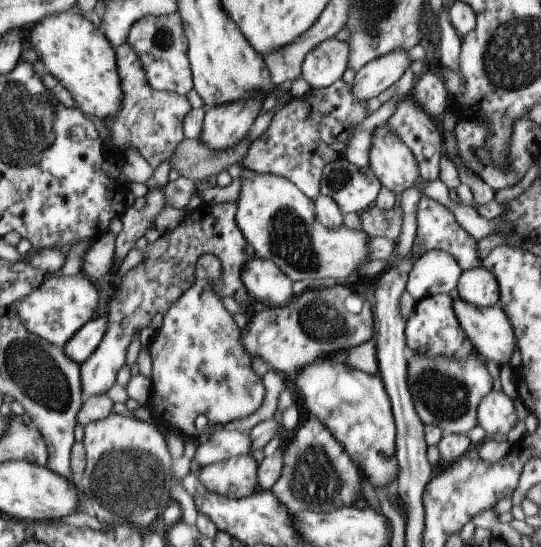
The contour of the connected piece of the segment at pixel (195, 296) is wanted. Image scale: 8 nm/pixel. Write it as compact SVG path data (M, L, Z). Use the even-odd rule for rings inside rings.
M203 254L197 260L195 282L181 294L181 298L167 310L163 324L158 330L155 341L150 346L152 362L152 394L149 398L150 416L153 424L159 427L175 429L181 436L195 438L200 433L195 428L195 418L203 414L208 420L208 429L218 429L228 422L247 418L259 410L265 396L262 378L253 370L252 357L241 344L242 330L233 315L223 306L223 297L219 296L218 283L223 276L219 258L213 254Z

